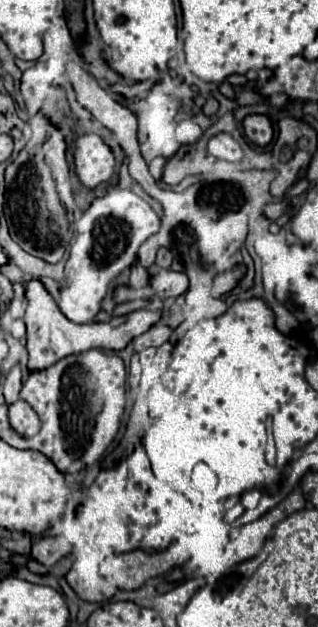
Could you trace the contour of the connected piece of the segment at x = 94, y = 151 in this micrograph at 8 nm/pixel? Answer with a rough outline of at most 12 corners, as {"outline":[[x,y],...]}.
{"outline":[[94,134],[76,140],[80,182],[94,188],[114,174],[115,155]]}

